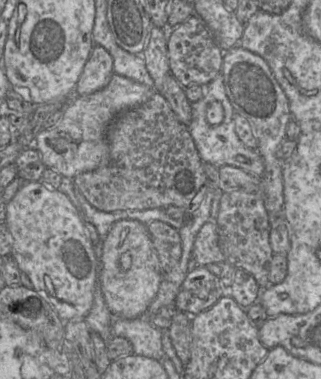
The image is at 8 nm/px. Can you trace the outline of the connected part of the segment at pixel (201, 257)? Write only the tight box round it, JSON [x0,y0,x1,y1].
[191,221,226,266]

